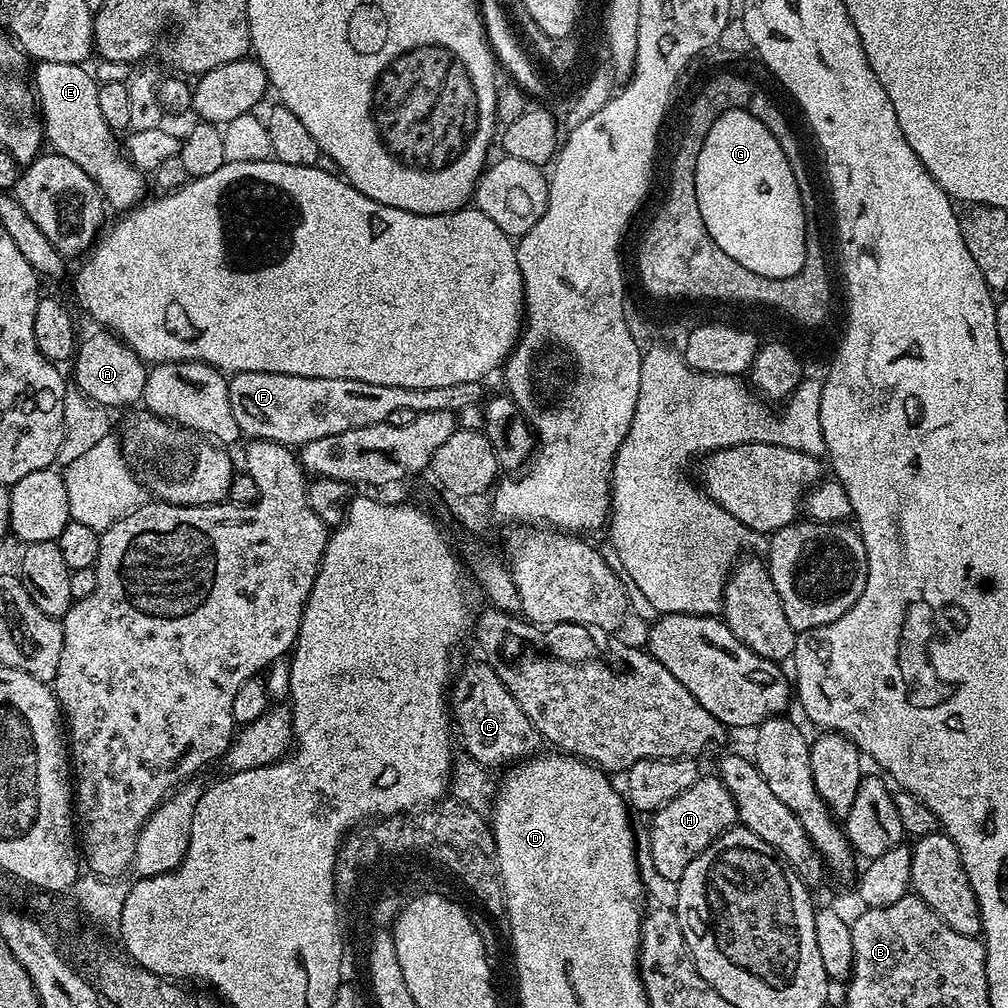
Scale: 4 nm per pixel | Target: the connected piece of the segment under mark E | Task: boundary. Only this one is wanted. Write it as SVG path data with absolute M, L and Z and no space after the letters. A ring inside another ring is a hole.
M39 62L35 67L34 95L38 101L40 119L44 122L44 139L51 151L76 162L95 180L101 195L111 207L113 204L119 210L135 208L145 199L146 176L131 163L121 145L116 145L117 133L106 126L106 117L102 115L98 103L100 84L95 75L89 69L87 72L84 64Z

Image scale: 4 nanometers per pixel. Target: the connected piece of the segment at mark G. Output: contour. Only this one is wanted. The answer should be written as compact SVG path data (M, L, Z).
M731 108L718 117L710 126L710 130L702 142L702 150L698 154L696 163L698 210L702 210L702 222L706 222L706 230L710 234L710 238L714 238L718 250L726 250L726 254L730 254L730 258L734 258L734 262L738 262L738 266L746 266L746 270L767 280L788 280L792 276L797 276L804 269L804 263L808 261L810 247L808 220L804 217L804 200L800 197L800 184L796 181L796 176L798 176L797 169L792 168L790 162L786 162L786 154L782 150L782 146L778 146L778 138L774 138L774 134L770 134L766 125L757 116L747 112L745 108Z

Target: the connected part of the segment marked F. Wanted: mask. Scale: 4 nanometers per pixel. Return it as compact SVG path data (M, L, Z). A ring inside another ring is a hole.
M237 372L228 381L230 390L230 411L234 413L234 422L239 426L241 433L245 437L253 440L269 440L289 446L299 446L306 442L314 442L318 438L326 438L330 434L346 434L346 430L358 430L362 426L374 426L387 422L390 414L395 414L397 410L414 410L417 412L429 412L430 410L446 410L457 414L464 406L480 404L485 399L484 387L481 381L458 382L458 386L430 386L429 388L407 388L406 386L378 386L374 382L358 382L350 378L298 378L290 374L270 374L269 372Z

